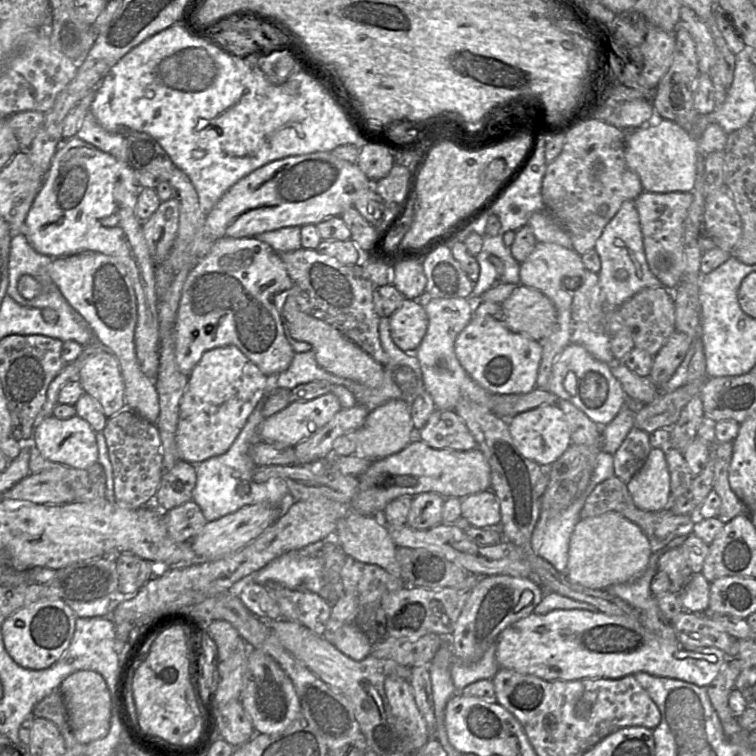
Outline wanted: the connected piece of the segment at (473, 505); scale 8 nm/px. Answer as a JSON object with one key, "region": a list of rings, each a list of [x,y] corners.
{"region":[[[491,489],[468,495],[461,500],[461,516],[473,527],[499,527],[501,523],[499,500]]]}

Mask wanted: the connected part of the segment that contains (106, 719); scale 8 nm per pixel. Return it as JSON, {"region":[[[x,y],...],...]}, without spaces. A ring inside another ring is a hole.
{"region":[[[80,670],[70,674],[60,684],[68,721],[75,738],[82,744],[89,744],[105,737],[111,726],[112,701],[104,678],[95,671]]]}

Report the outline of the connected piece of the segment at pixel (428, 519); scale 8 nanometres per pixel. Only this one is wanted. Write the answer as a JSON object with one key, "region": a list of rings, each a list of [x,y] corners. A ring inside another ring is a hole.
{"region":[[[435,492],[415,495],[407,518],[407,525],[416,530],[427,530],[442,523],[445,498]]]}

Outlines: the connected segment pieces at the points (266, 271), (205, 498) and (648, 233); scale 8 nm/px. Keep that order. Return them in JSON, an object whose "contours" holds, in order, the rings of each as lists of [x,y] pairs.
{"contours":[[[[256,237],[217,240],[209,253],[190,270],[182,288],[175,320],[175,357],[181,371],[189,374],[204,352],[227,345],[236,346],[268,377],[287,370],[295,352],[285,337],[274,296],[293,285],[279,254],[267,243]]],[[[260,401],[234,443],[225,453],[196,464],[197,479],[192,500],[200,507],[207,522],[215,521],[236,512],[243,506],[252,504],[280,506],[282,514],[286,505],[291,502],[287,484],[283,479],[270,478],[266,482],[257,483],[252,478],[256,465],[250,456],[250,450],[260,442],[258,427],[265,419],[262,415],[262,407],[263,401]]],[[[643,191],[635,200],[649,269],[668,290],[679,284],[684,262],[684,221],[693,201],[691,192],[653,193]]]]}

